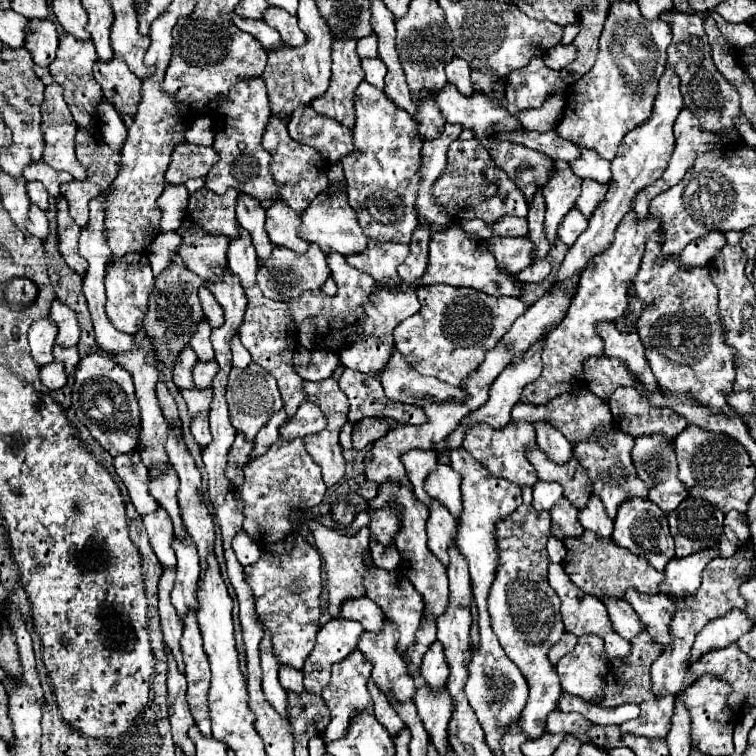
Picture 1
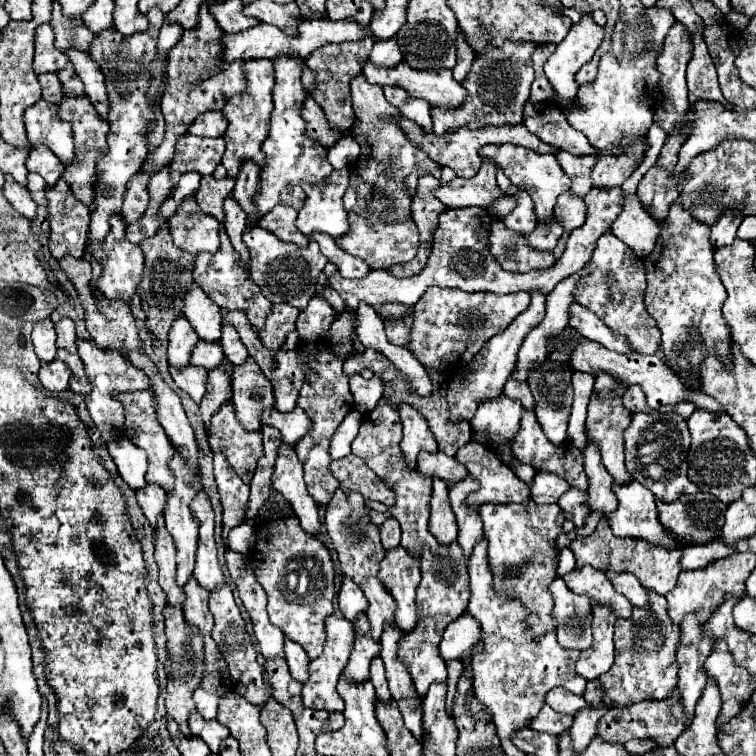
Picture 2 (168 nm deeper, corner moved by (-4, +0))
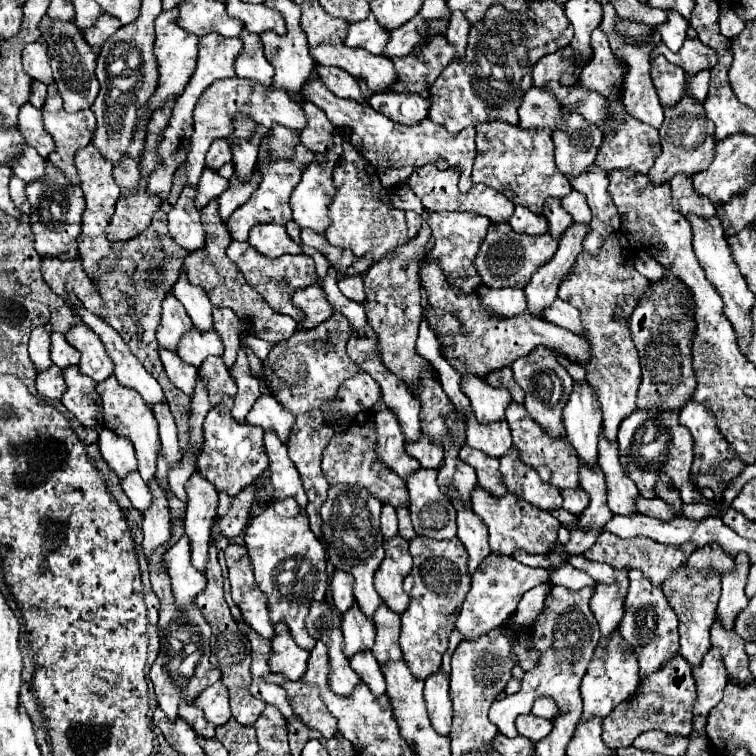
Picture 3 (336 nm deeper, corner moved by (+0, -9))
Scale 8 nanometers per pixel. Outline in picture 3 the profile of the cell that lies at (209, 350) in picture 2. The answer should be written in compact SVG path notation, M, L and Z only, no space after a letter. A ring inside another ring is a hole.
M191 328L189 334L181 338L181 344L177 348L177 356L191 366L201 366L205 358L221 356L221 352L223 352L223 344L215 330L201 334L195 328Z

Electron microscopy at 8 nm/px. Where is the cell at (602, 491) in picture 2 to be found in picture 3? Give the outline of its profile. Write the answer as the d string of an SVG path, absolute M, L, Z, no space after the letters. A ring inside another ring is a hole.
M575 382L563 412L563 426L565 438L575 448L579 460L593 468L597 464L597 442L601 436L601 410L597 408L597 400L589 396L587 382Z

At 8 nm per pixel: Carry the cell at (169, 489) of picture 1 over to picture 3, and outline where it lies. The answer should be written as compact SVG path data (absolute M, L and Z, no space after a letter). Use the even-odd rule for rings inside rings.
M109 376L109 380L103 380L101 384L97 384L97 394L101 396L101 400L105 398L103 400L105 426L115 434L121 434L133 442L135 454L139 460L139 474L145 482L149 482L155 476L155 460L159 456L159 434L157 434L157 420L153 412L147 408L145 400L133 388L117 384L115 376Z

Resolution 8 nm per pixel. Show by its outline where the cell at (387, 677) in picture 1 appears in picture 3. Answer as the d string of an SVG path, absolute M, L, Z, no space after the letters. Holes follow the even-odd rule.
M331 486L329 496L321 508L321 532L323 532L323 546L327 550L329 562L343 572L351 572L355 578L353 594L361 608L361 612L371 620L375 610L383 604L381 596L375 590L375 572L381 566L383 560L383 536L379 528L379 514L381 514L381 502L377 498L369 496L365 488L357 486Z

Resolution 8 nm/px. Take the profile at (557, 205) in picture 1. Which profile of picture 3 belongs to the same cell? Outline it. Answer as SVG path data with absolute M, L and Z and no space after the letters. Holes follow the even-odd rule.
M561 110L561 114L565 116L565 122L569 122L569 128L553 134L555 164L565 178L573 178L593 166L603 136L601 130L585 122L583 116L569 110Z

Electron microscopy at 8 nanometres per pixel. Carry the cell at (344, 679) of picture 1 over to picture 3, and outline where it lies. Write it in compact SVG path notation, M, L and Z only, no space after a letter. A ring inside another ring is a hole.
M353 604L353 608L349 608L349 612L343 614L341 630L345 636L343 652L347 658L355 656L357 652L371 650L375 644L375 626L371 620L365 620L365 616L361 616L357 604Z

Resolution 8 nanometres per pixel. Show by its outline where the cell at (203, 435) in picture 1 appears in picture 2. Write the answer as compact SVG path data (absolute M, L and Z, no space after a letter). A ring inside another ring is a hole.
M221 363L219 367L209 369L207 393L201 401L201 417L207 427L211 425L211 417L225 401L229 401L229 397L231 397L231 375L225 375L225 365Z

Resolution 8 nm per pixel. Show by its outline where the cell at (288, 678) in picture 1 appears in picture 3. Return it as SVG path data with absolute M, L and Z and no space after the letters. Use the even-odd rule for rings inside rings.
M277 624L275 638L271 640L271 658L269 658L271 672L279 672L287 680L295 682L303 678L307 670L307 660L309 660L309 652L295 644L285 624Z

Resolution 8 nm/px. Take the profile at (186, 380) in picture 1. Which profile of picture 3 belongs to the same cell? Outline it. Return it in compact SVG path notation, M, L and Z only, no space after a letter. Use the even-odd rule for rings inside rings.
M169 294L165 298L163 304L163 316L161 316L161 324L157 328L157 340L161 348L167 348L171 352L177 352L177 344L183 338L185 332L189 332L193 328L187 312L181 308L181 304L177 304L177 298L173 294Z

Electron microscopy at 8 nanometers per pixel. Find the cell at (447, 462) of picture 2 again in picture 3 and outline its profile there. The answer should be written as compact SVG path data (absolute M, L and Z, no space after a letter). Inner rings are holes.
M421 434L421 444L405 444L405 450L409 456L417 458L423 468L439 470L443 464L443 450L441 446L435 446L427 436Z

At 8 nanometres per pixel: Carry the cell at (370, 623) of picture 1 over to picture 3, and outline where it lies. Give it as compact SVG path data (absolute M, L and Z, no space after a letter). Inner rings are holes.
M335 572L333 580L331 580L331 594L333 594L335 608L341 614L345 614L355 604L355 596L353 596L353 576L349 576L345 572Z

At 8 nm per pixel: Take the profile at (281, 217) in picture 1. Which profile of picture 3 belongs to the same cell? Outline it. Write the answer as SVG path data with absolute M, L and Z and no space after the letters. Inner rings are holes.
M257 224L251 228L249 240L247 240L257 252L279 258L283 254L301 254L301 246L293 242L285 230L285 226L279 224Z

